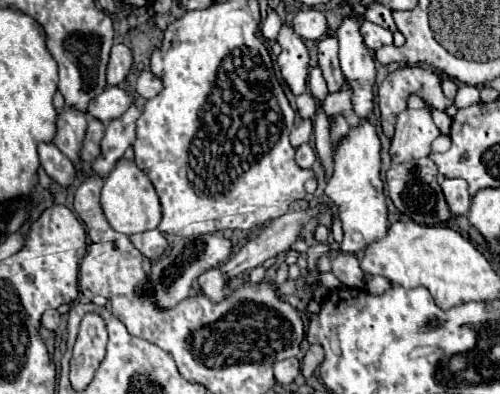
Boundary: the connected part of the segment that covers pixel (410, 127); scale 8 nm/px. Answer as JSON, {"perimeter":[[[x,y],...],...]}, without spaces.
{"perimeter":[[[406,108],[404,112],[400,112],[396,122],[396,134],[390,146],[392,162],[394,158],[396,158],[396,164],[400,164],[400,162],[408,162],[410,158],[428,156],[430,146],[438,136],[440,136],[440,130],[426,108],[420,108],[420,110]]]}

